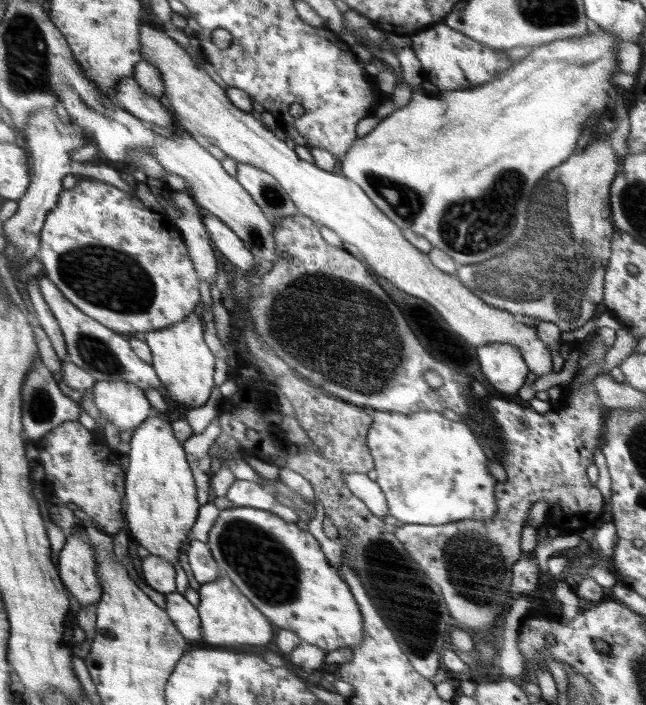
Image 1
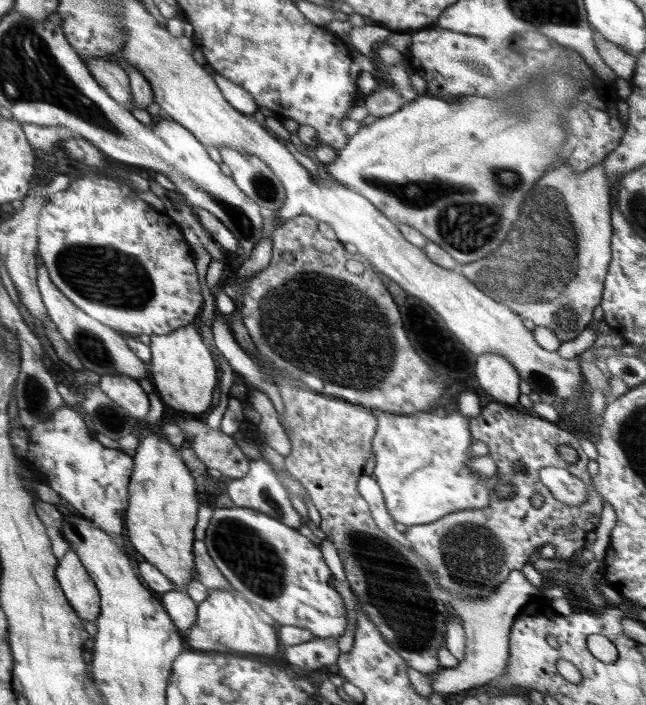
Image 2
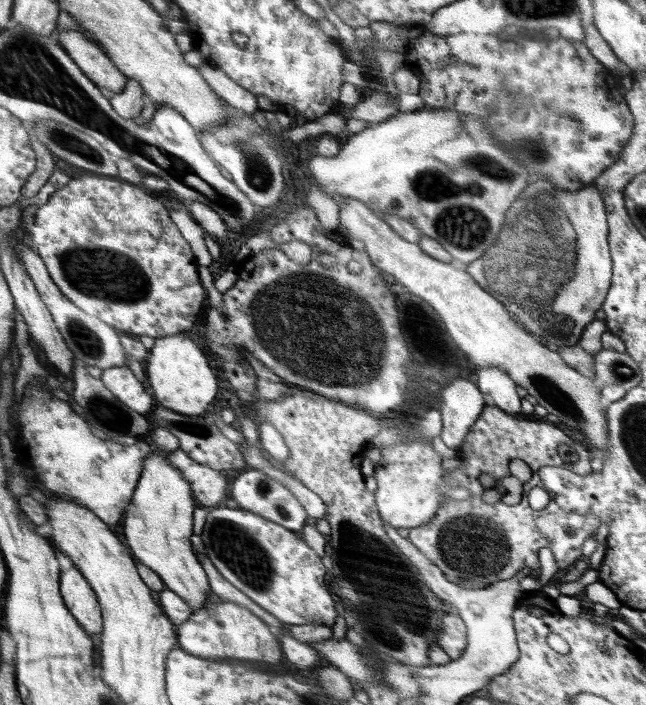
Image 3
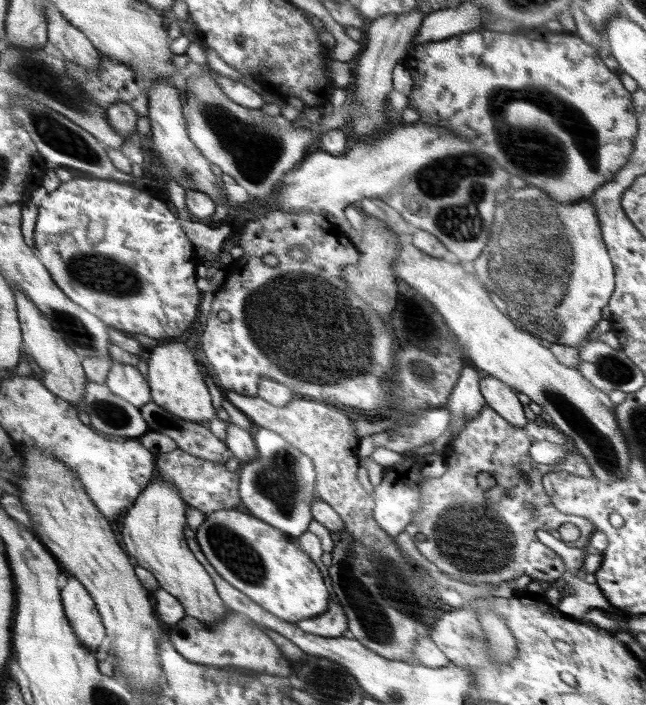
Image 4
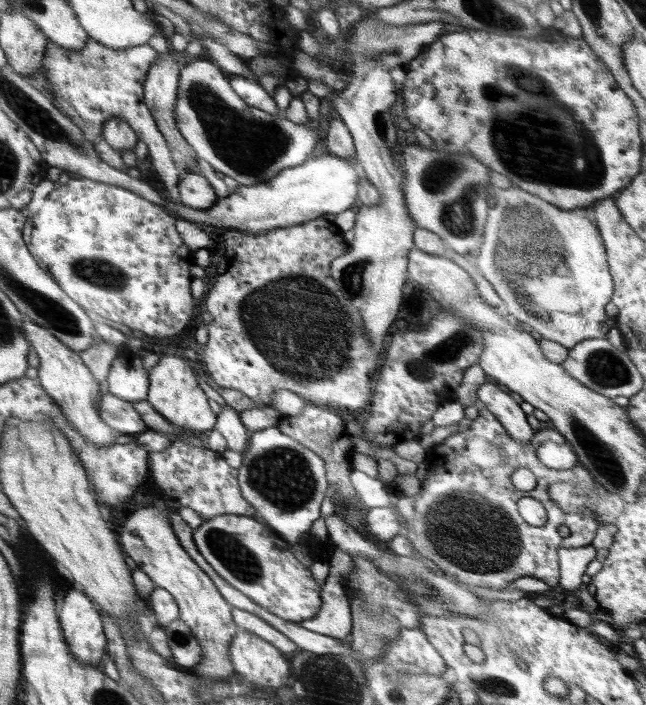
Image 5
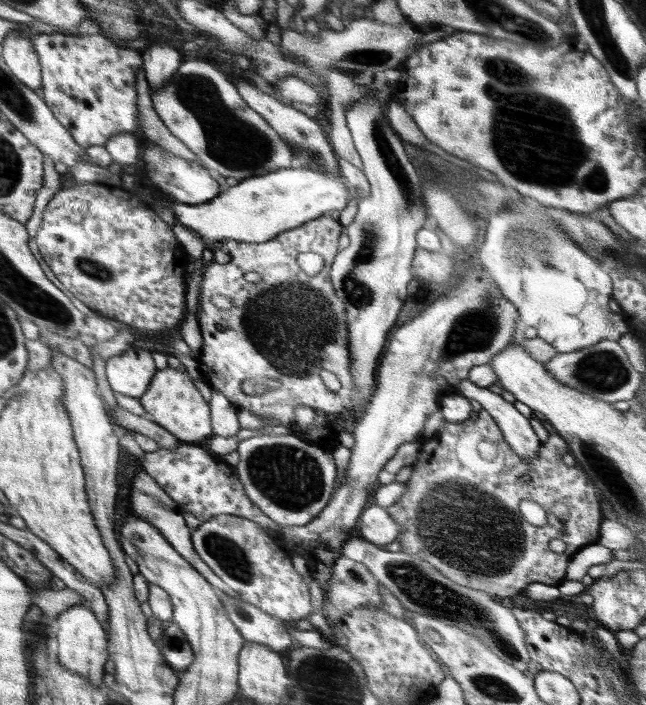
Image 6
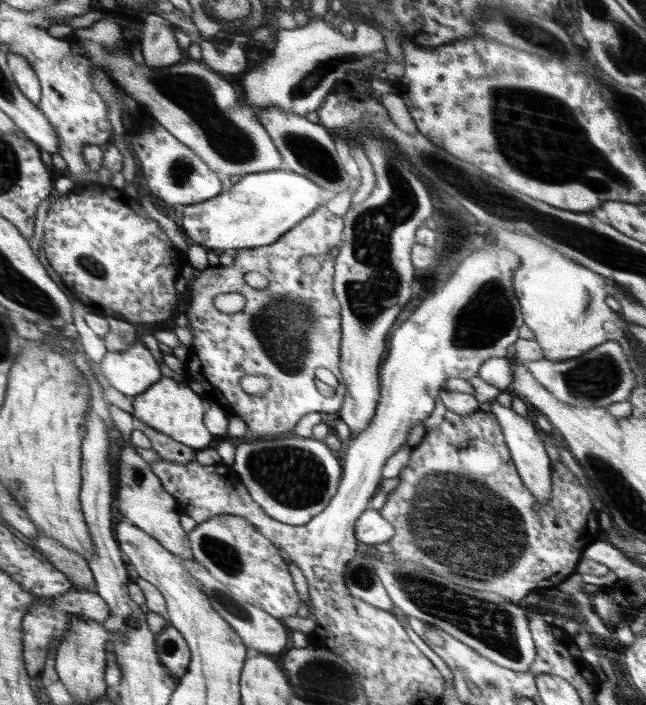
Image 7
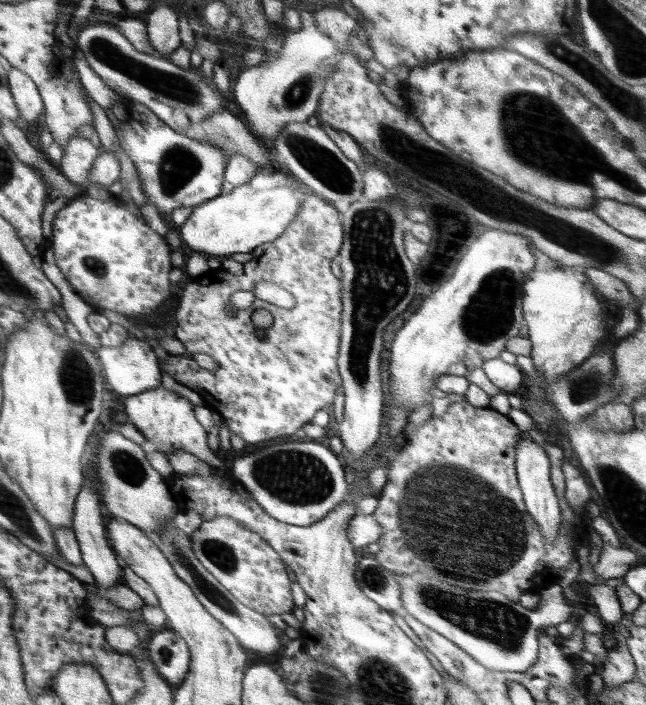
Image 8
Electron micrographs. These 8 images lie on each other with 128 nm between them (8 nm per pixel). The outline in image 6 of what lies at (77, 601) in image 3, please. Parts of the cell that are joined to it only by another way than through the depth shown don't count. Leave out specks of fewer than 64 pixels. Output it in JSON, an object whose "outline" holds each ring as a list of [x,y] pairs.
{"outline":[[[81,602],[72,608],[68,608],[58,616],[58,660],[63,668],[78,672],[86,677],[91,684],[103,684],[102,677],[105,674],[104,664],[108,662],[109,652],[107,632],[100,626],[98,616],[86,604]]]}

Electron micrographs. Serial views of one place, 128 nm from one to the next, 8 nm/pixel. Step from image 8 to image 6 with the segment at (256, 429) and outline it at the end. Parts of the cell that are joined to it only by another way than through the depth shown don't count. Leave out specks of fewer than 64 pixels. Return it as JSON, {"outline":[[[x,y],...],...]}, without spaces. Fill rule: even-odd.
{"outline":[[[331,213],[309,220],[296,228],[281,232],[272,240],[260,244],[238,242],[237,240],[222,240],[228,248],[230,261],[226,264],[213,262],[202,276],[200,284],[200,300],[198,304],[197,322],[203,338],[203,346],[196,357],[199,363],[203,381],[212,390],[221,392],[238,409],[249,410],[261,418],[275,418],[278,425],[291,427],[296,424],[294,409],[301,404],[316,411],[322,410],[334,414],[348,408],[354,402],[357,391],[355,380],[351,375],[352,358],[348,360],[348,328],[346,328],[346,310],[344,304],[336,298],[332,284],[330,284],[329,270],[333,263],[338,247],[338,237],[345,227],[338,220],[332,218]],[[301,252],[315,252],[324,257],[324,268],[318,274],[307,278],[297,263],[297,256]],[[247,272],[257,272],[262,282],[254,287],[248,285],[244,279]],[[221,295],[232,301],[230,310],[219,310],[212,304],[211,298]],[[322,370],[336,374],[341,388],[334,392],[324,385],[320,378]],[[248,379],[276,380],[280,386],[270,389],[262,395],[248,395],[242,391],[241,384]]]}

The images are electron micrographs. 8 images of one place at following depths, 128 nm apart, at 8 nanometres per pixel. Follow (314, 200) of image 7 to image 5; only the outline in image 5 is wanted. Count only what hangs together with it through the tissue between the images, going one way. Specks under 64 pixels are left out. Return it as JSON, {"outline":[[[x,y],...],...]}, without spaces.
{"outline":[[[329,153],[310,157],[298,166],[285,168],[268,182],[251,187],[240,185],[228,196],[217,199],[206,212],[196,212],[192,208],[176,204],[168,204],[166,212],[216,233],[236,229],[256,234],[273,228],[302,224],[328,214],[339,215],[358,205],[357,192],[362,181],[369,180],[356,158],[343,159]]]}

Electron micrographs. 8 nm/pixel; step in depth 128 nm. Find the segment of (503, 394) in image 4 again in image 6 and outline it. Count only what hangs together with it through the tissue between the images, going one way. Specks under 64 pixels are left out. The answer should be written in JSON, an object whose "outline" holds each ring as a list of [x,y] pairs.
{"outline":[[[468,379],[460,381],[457,392],[466,398],[477,400],[483,406],[500,428],[504,441],[516,454],[524,459],[536,458],[541,441],[532,429],[529,418],[524,417],[513,402],[487,388],[476,386]]]}

